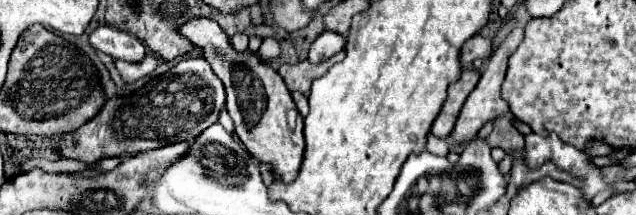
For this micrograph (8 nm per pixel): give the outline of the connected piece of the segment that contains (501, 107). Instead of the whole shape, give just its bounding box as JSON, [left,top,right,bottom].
[450,27,524,143]

